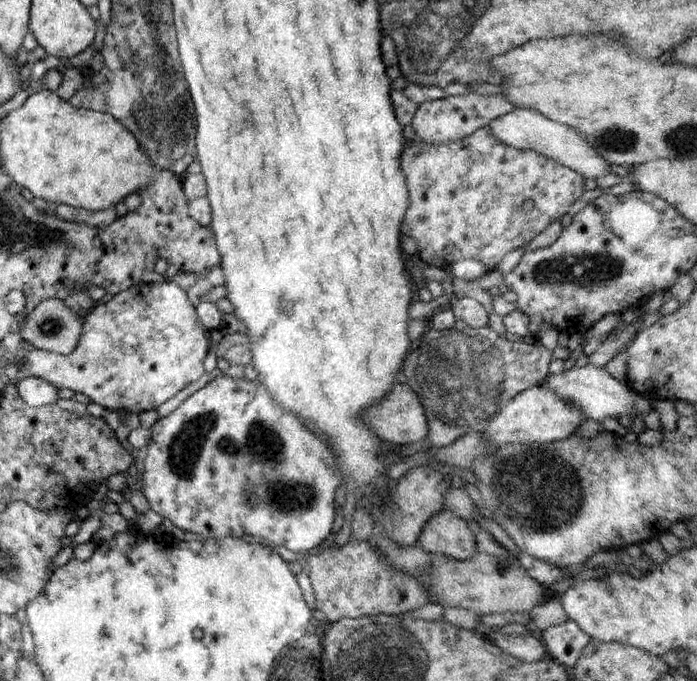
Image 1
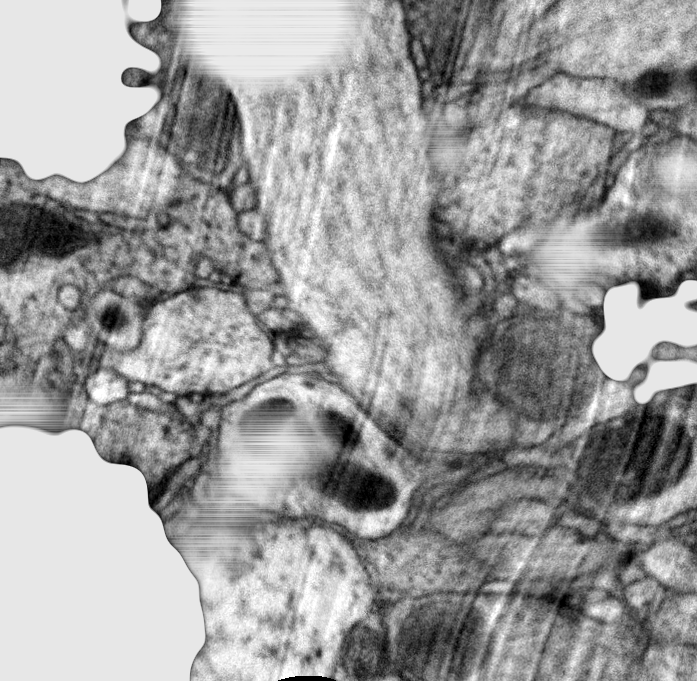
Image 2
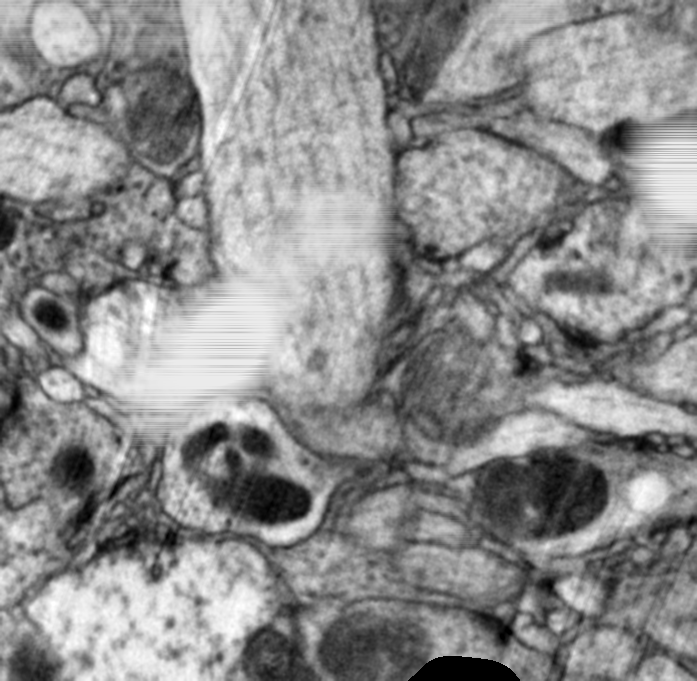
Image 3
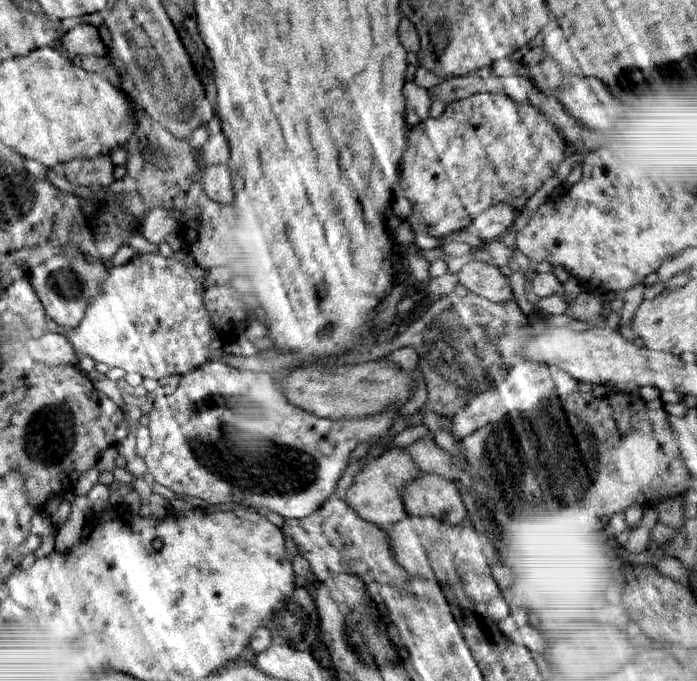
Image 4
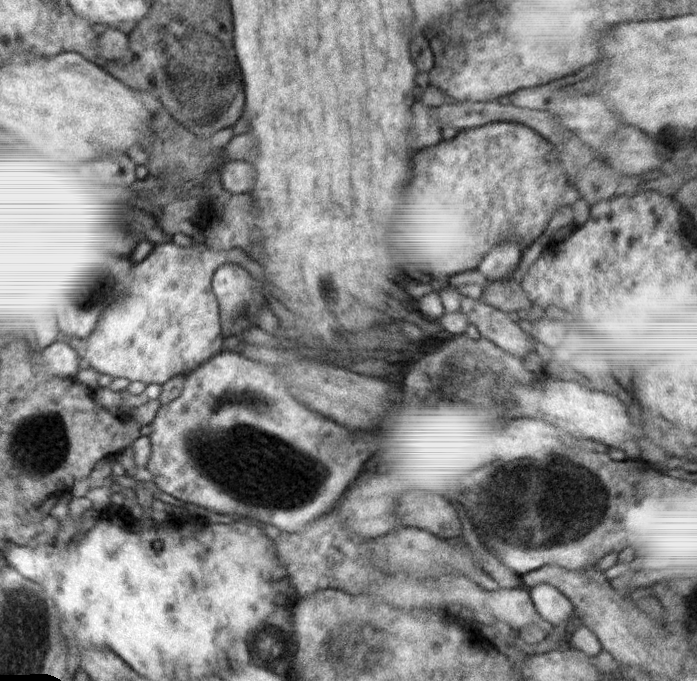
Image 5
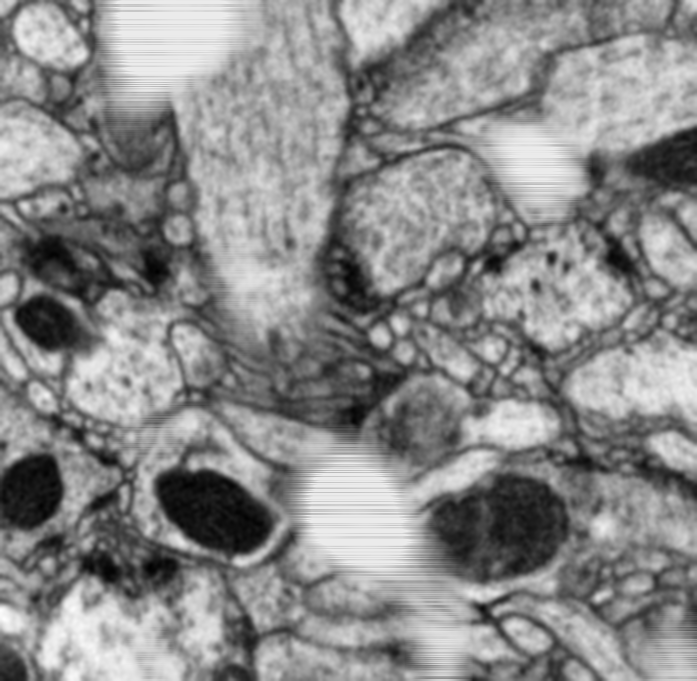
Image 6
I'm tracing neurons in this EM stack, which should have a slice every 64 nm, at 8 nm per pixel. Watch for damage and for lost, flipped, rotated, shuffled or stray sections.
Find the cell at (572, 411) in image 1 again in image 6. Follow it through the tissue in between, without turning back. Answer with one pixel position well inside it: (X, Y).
(465, 470)

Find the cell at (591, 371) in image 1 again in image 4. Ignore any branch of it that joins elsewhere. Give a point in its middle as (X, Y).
(599, 356)

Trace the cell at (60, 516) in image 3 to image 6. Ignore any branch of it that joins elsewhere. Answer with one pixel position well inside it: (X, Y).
(30, 479)

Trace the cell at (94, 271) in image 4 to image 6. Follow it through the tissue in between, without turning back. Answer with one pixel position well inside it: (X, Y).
(49, 322)

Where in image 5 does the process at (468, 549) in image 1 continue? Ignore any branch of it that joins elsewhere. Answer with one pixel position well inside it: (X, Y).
(420, 509)

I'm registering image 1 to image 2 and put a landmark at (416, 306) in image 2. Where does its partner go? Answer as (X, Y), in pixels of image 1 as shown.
(362, 306)

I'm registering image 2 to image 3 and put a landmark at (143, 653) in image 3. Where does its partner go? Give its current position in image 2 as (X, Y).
(235, 654)

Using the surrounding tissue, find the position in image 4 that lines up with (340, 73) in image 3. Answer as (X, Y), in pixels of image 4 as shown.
(363, 39)

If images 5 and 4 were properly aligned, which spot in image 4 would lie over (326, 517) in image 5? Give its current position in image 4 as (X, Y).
(323, 503)

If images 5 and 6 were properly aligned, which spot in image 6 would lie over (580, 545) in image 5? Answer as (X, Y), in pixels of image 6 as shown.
(548, 569)

